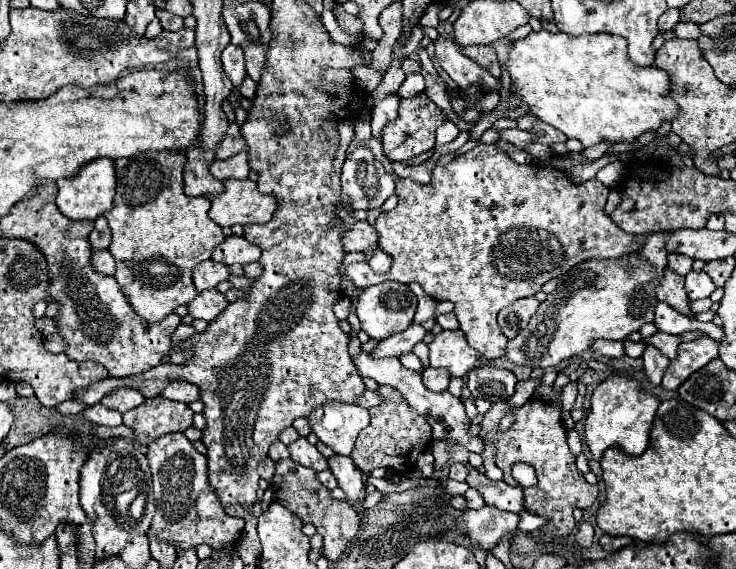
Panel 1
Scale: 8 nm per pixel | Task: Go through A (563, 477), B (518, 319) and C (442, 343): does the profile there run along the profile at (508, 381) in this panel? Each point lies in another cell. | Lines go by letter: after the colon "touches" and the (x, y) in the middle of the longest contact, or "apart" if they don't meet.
A: touches (500, 400)
B: apart
C: touches (475, 366)

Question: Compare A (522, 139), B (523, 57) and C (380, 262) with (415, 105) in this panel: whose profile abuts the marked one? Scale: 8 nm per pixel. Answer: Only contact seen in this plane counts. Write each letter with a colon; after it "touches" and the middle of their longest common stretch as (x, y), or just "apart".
A: apart
B: apart
C: apart

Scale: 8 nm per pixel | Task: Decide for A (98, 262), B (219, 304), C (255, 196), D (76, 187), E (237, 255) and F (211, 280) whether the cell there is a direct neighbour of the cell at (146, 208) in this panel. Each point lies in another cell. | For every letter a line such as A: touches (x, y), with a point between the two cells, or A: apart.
A: touches (114, 259)
B: touches (193, 299)
C: touches (209, 215)
D: touches (115, 188)
E: touches (215, 247)
F: touches (191, 274)

